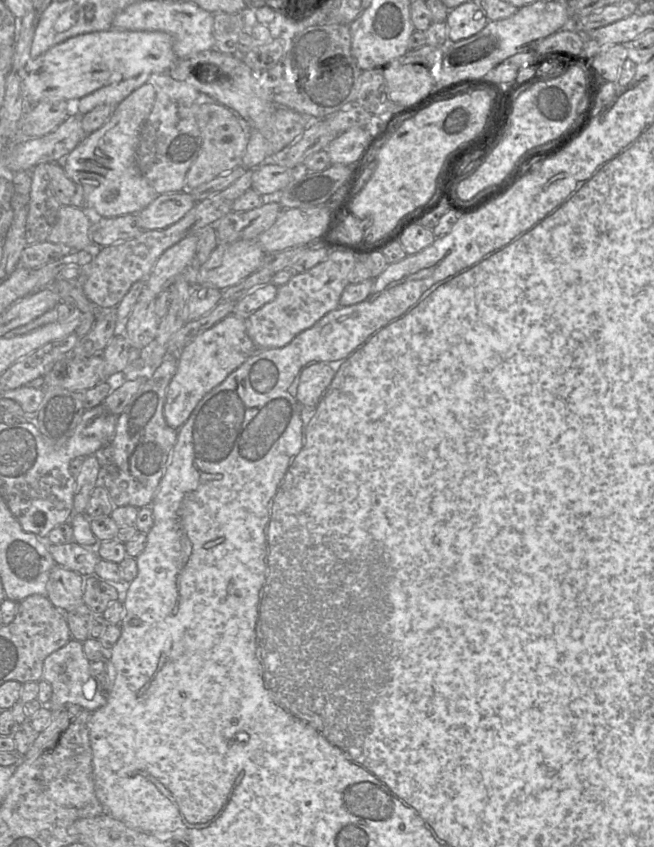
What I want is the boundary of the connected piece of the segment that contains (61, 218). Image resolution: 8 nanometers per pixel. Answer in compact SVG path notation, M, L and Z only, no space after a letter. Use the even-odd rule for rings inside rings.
M62 205L47 240L51 243L65 244L72 250L92 251L94 254L99 247L89 237L91 224L92 220L84 209Z

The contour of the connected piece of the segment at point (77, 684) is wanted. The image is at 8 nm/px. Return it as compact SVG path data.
M70 639L66 645L52 652L46 657L43 664L42 680L52 686L52 696L48 703L51 709L57 709L65 704L76 704L84 710L93 712L107 702L107 693L101 683L90 671L90 661L86 658L83 643Z

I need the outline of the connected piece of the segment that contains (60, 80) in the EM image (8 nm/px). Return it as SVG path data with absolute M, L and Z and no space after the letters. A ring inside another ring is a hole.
M110 28L80 34L54 45L27 62L22 81L23 97L28 105L58 100L74 103L104 86L142 74L166 73L177 59L173 51L173 38L162 31Z

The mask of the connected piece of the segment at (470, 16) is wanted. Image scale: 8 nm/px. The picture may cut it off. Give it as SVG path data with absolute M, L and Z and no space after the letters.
M468 1L449 10L445 23L447 39L457 42L480 32L488 23L488 18L479 4Z

